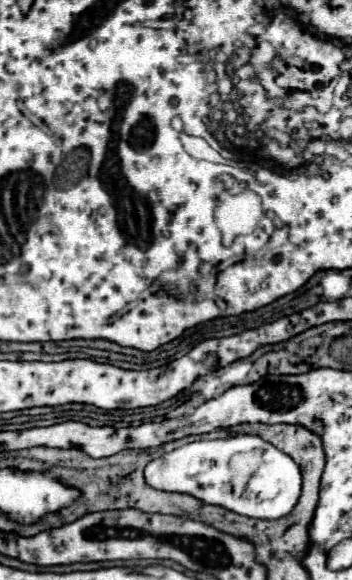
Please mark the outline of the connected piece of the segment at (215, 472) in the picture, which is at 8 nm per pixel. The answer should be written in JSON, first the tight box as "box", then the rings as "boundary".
{"box":[144,435,302,519],"boundary":[[[236,435],[230,439],[182,445],[150,461],[144,469],[144,479],[158,491],[186,493],[204,503],[220,505],[254,519],[278,519],[290,513],[302,485],[300,467],[286,453],[256,435]]]}

